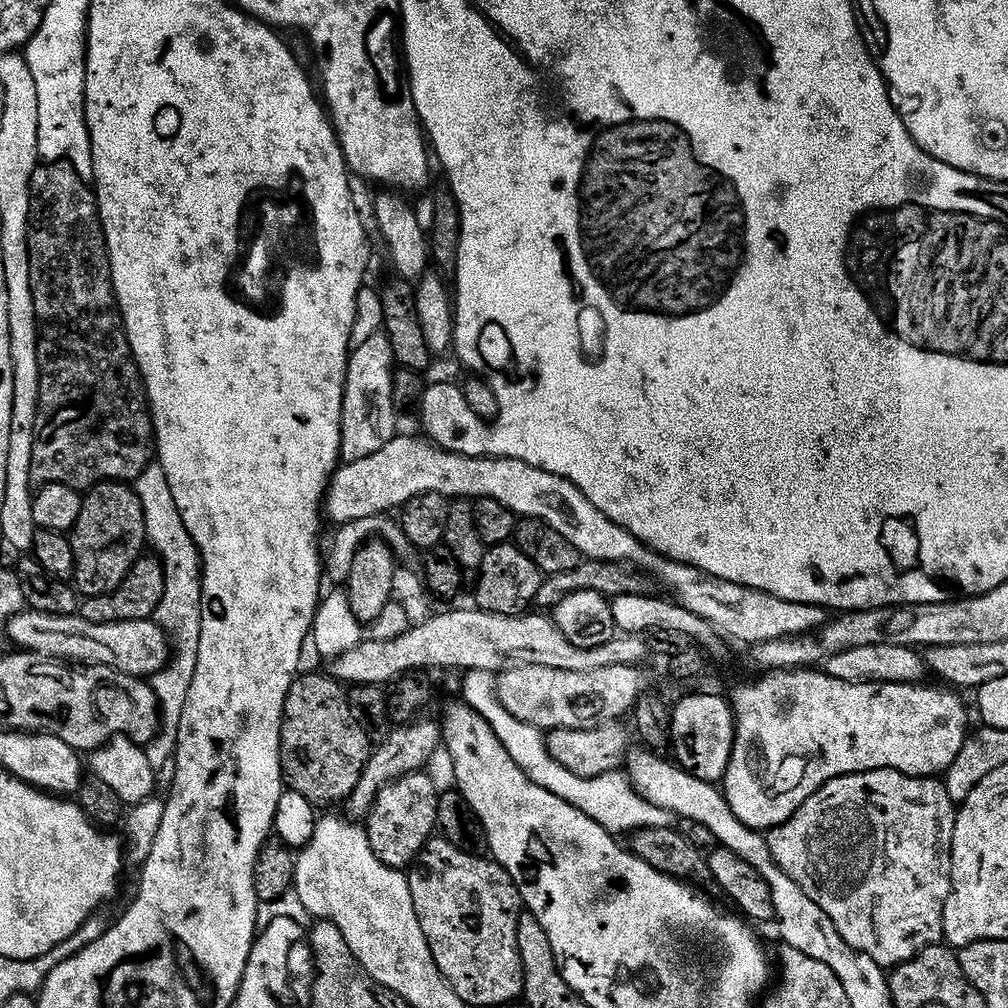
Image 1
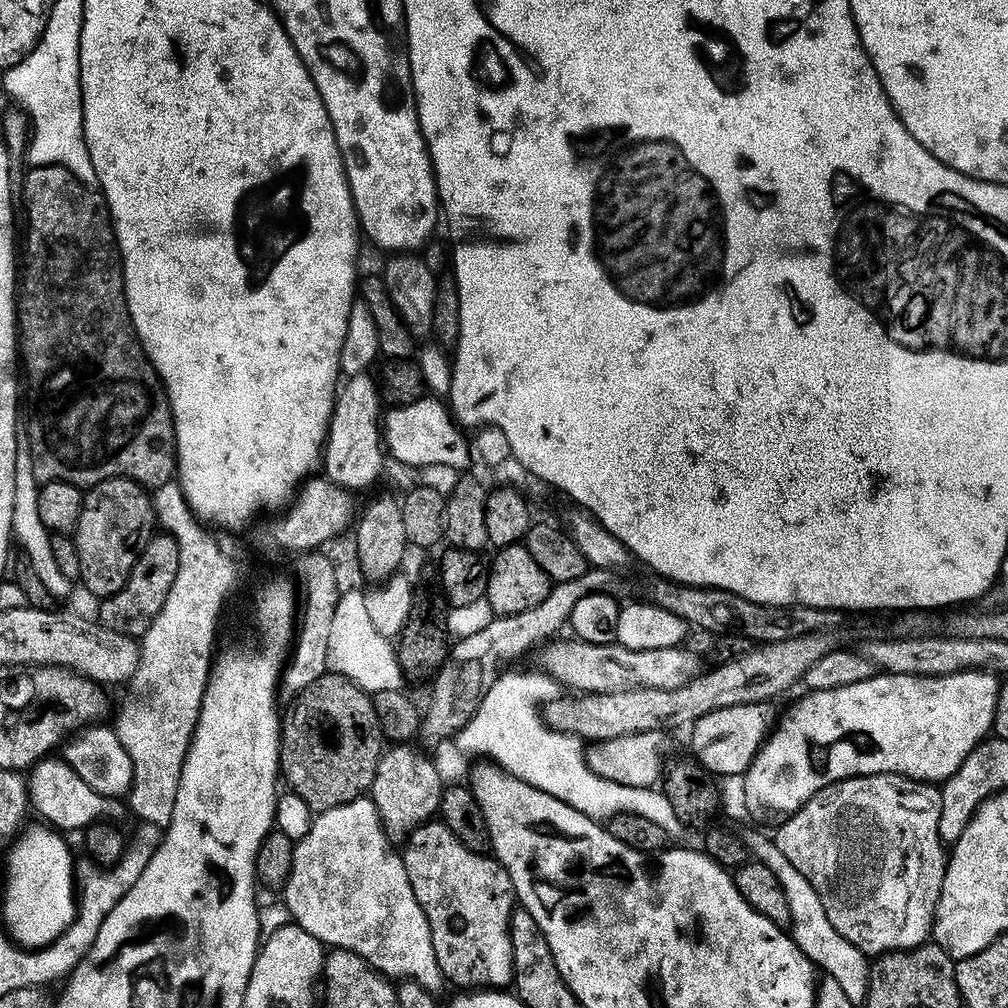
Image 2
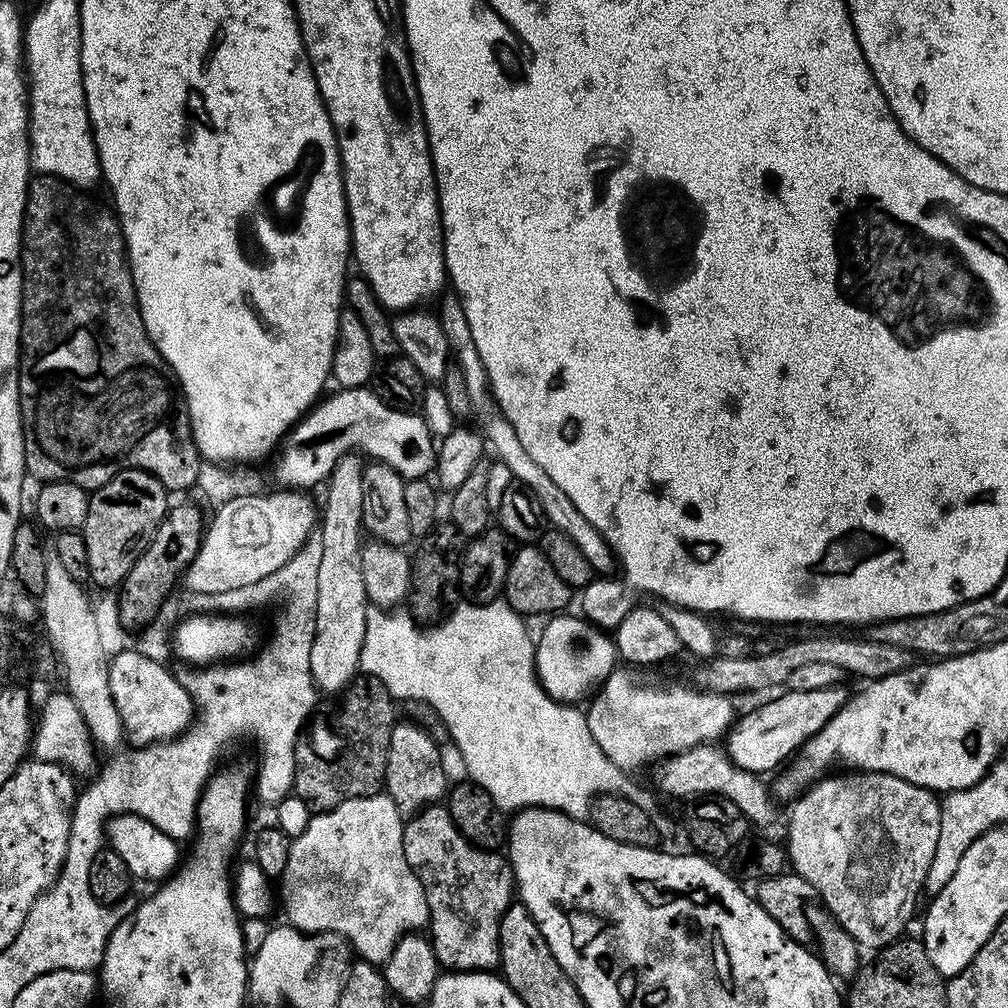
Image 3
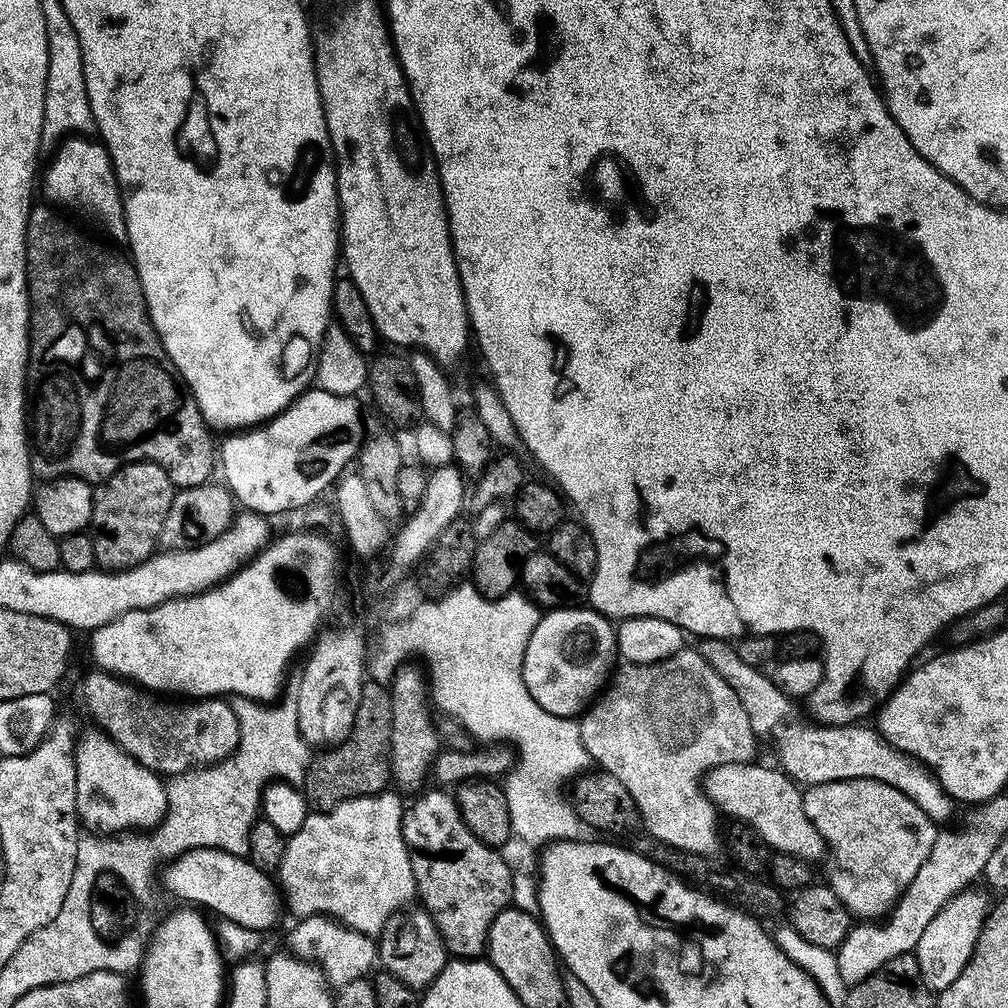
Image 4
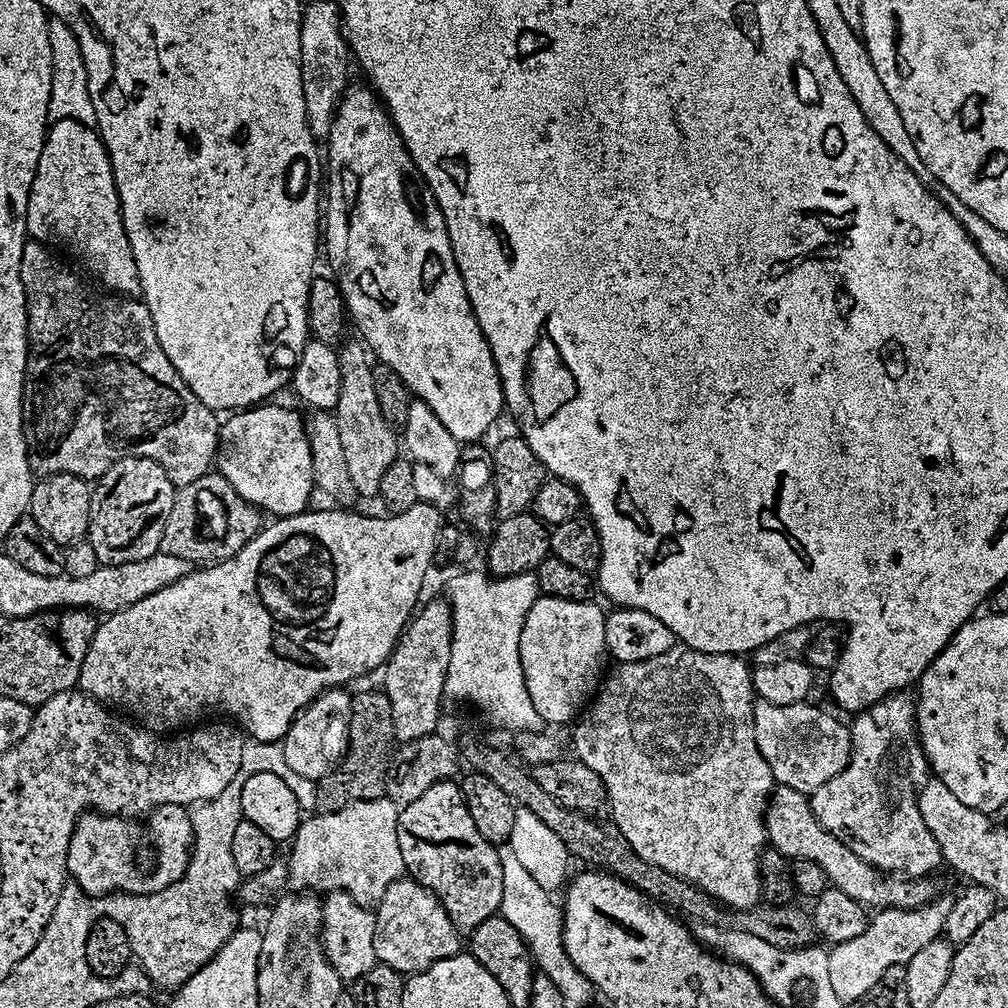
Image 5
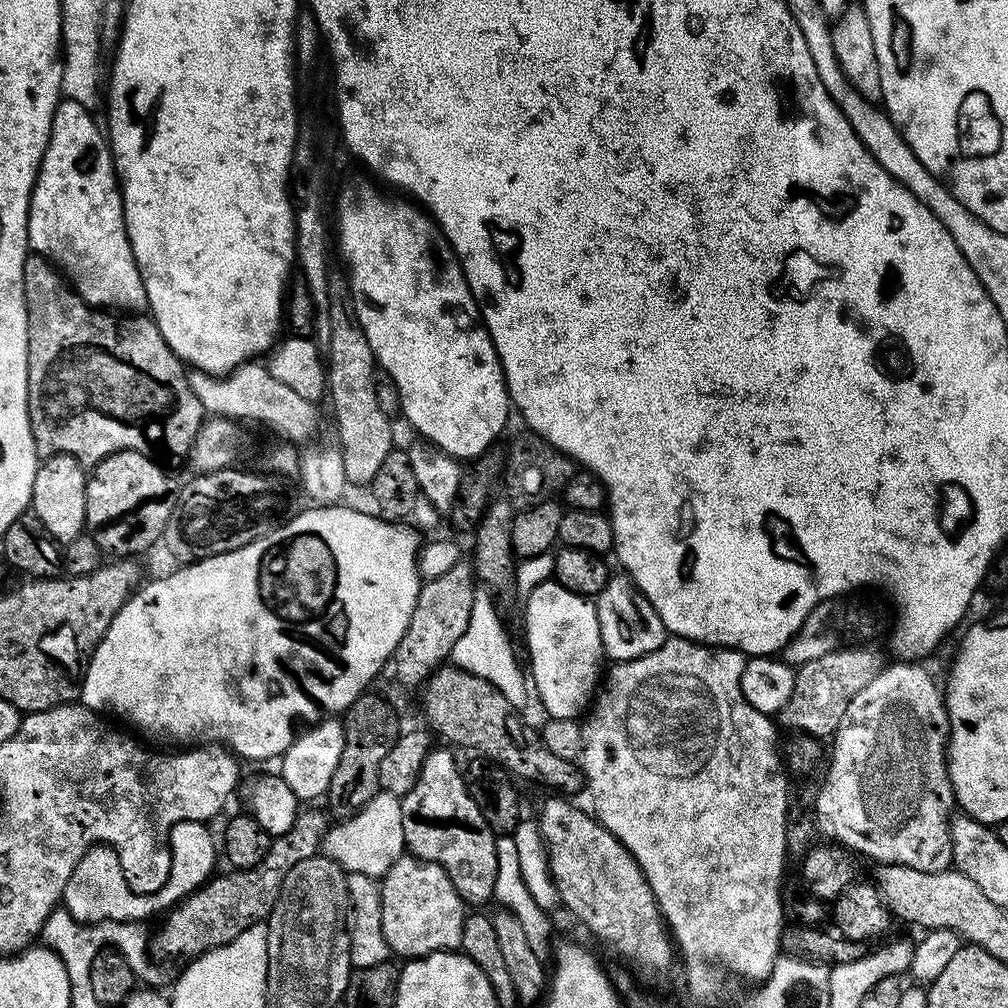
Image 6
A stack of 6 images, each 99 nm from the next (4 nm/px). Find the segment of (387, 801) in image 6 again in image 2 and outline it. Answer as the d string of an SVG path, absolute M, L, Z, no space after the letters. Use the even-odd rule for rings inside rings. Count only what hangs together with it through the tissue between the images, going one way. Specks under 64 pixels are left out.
M361 798L359 800L351 800L342 806L334 806L330 810L319 813L313 819L310 830L302 837L295 841L296 849L294 850L294 866L290 870L290 878L284 884L282 889L282 903L288 908L291 919L302 930L306 930L306 934L314 934L314 938L318 938L321 944L331 946L332 948L347 948L353 957L361 956L366 963L372 968L377 968L384 976L393 976L393 981L413 980L422 986L426 986L426 990L430 993L439 993L440 987L445 987L446 981L442 970L438 966L438 958L434 958L434 942L430 934L430 926L426 922L426 914L422 914L422 906L418 906L418 898L414 898L414 890L410 886L410 878L404 869L404 857L399 851L396 852L391 848L390 837L384 831L383 824L380 823L380 815L376 809L376 803L370 798Z

